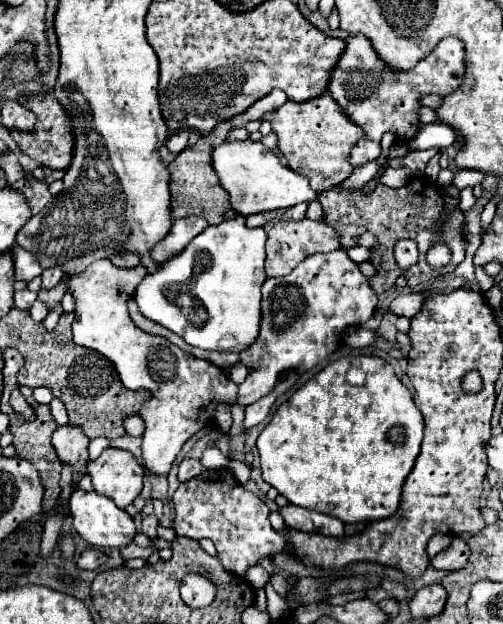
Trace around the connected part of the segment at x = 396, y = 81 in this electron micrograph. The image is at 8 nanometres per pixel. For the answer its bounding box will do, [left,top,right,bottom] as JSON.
[328,34,464,168]

